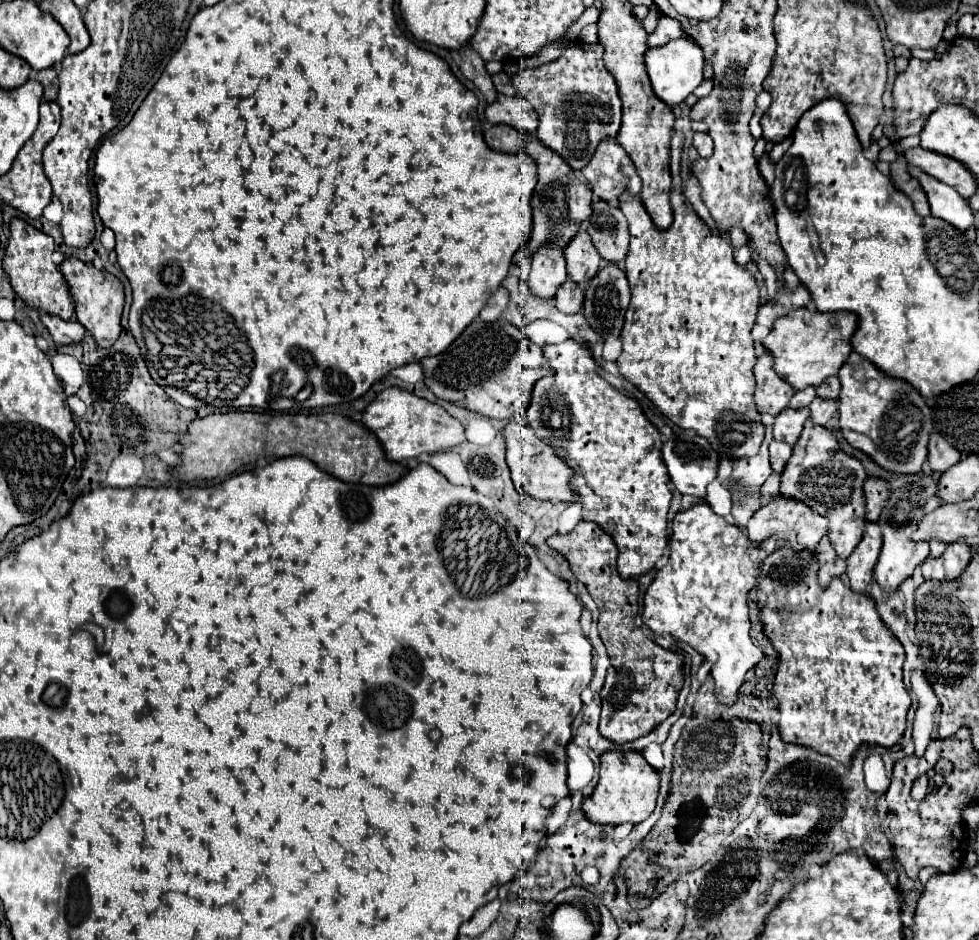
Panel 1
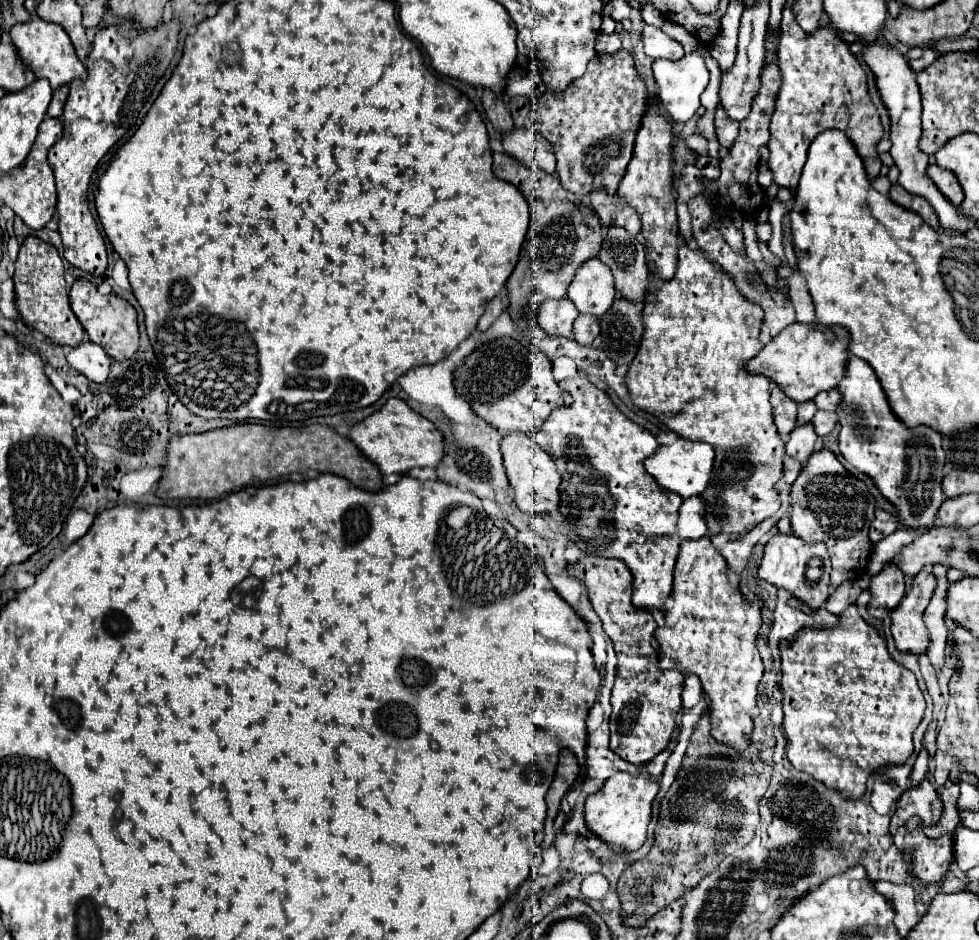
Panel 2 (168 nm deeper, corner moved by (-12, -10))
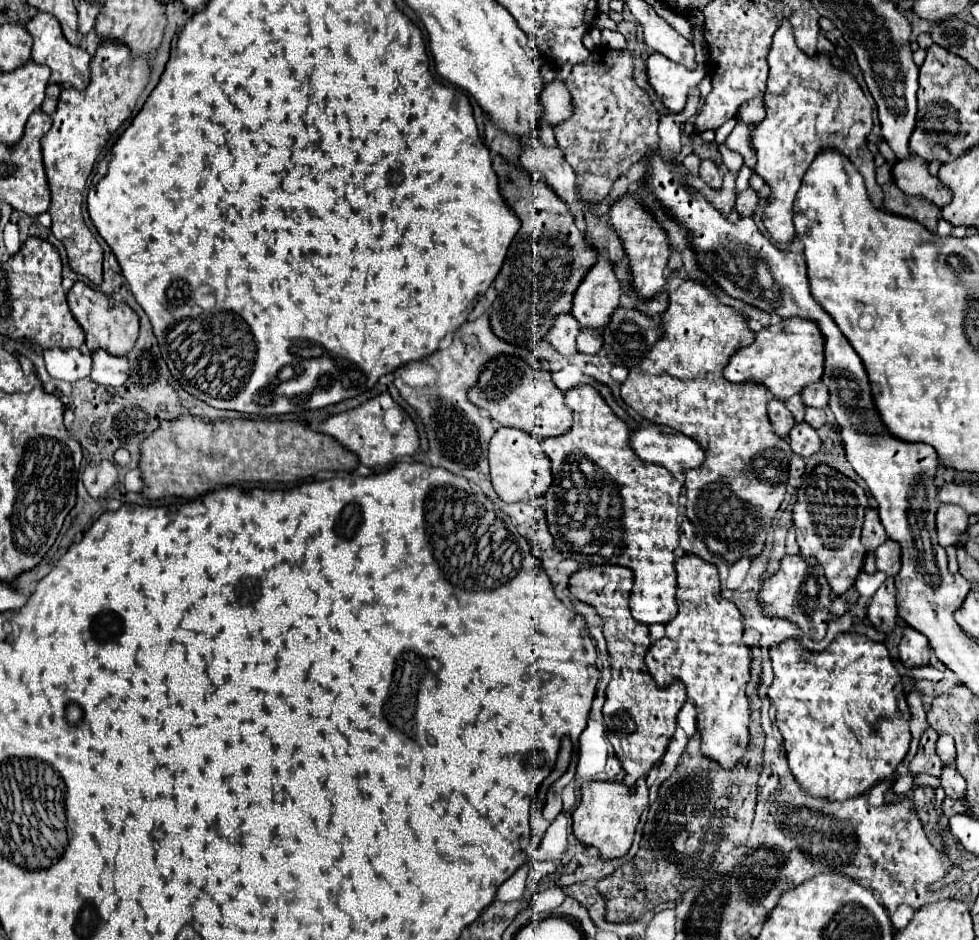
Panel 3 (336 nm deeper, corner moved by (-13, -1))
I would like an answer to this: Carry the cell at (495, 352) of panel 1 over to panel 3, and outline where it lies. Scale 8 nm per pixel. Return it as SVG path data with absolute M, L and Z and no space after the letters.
M499 354L483 366L477 384L469 388L469 400L475 406L487 410L489 416L501 426L521 428L537 440L555 434L565 434L573 418L573 412L565 404L563 392L555 386L551 372L543 368L535 370L525 358L511 354Z

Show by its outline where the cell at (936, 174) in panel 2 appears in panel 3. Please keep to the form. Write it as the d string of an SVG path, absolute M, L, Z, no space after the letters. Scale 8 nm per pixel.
M919 156L899 160L893 166L893 180L905 194L919 194L939 208L951 202L953 192L937 176L927 172L927 162Z

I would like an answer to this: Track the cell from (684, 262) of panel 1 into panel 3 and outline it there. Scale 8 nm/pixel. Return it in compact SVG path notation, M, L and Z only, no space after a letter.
M673 270L669 274L665 290L669 294L669 306L659 316L663 336L655 342L651 352L637 366L631 368L627 380L621 384L621 398L643 418L655 424L671 426L681 434L689 434L703 446L707 464L685 474L687 518L693 522L693 526L697 528L695 532L707 542L711 552L727 560L739 560L741 556L755 558L759 556L763 542L767 540L773 516L783 502L785 484L789 478L787 466L791 460L789 444L773 432L767 416L769 390L763 384L759 386L757 382L735 384L723 378L723 370L735 350L741 350L749 342L753 342L755 332L747 326L745 314L721 304L707 284L691 278L681 278L679 270Z

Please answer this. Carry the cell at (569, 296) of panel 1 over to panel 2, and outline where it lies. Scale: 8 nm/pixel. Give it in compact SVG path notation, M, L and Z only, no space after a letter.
M580 315L574 323L574 339L582 345L592 345L596 335L600 333L600 323L592 315Z

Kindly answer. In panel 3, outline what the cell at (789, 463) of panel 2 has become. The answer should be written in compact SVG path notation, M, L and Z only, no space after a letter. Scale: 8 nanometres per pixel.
M793 456L789 462L789 476L791 478L801 478L805 474L805 460L799 456Z

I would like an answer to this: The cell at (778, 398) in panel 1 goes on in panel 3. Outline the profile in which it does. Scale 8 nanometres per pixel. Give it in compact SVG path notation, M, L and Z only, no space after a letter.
M771 398L769 406L767 406L767 412L769 412L769 420L775 428L775 434L785 438L789 434L789 430L795 426L793 414L785 408L785 402L779 400L779 398Z

